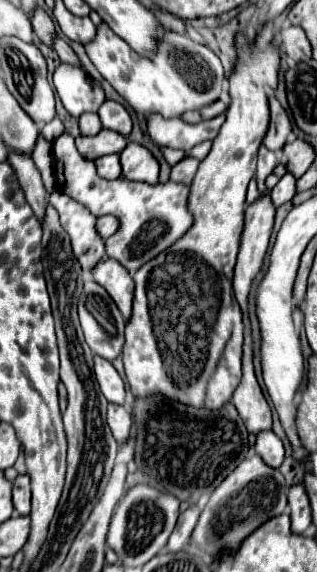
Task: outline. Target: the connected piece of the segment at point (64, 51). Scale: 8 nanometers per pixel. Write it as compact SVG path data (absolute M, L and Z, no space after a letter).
M58 38L58 40L54 42L54 50L56 50L56 54L60 56L60 60L62 60L62 62L82 68L82 62L80 62L80 60L78 60L78 56L74 54L74 50L72 50L66 42L62 42L62 38Z

